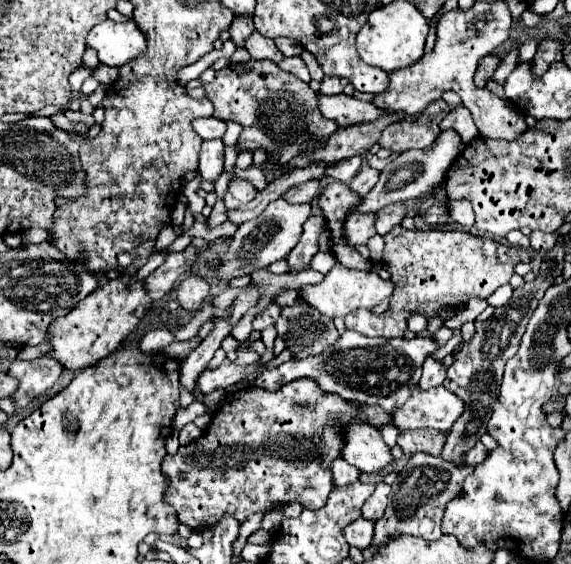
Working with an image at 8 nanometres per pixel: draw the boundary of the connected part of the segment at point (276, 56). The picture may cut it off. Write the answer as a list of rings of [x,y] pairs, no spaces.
[[[252,31],[252,35],[244,41],[244,47],[252,55],[252,59],[270,59],[278,63],[284,57],[272,39],[262,37],[258,31]]]

